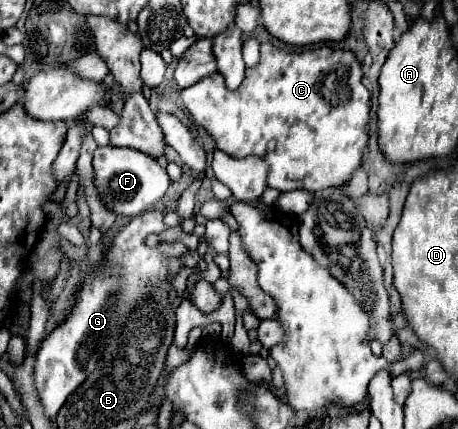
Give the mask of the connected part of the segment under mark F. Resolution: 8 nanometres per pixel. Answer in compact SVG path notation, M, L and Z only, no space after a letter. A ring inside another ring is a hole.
M111 145L99 147L93 157L93 169L95 169L95 185L99 189L103 203L111 211L127 217L135 217L147 211L151 205L155 205L165 195L171 183L165 167L161 167L157 159L127 147L111 147Z

